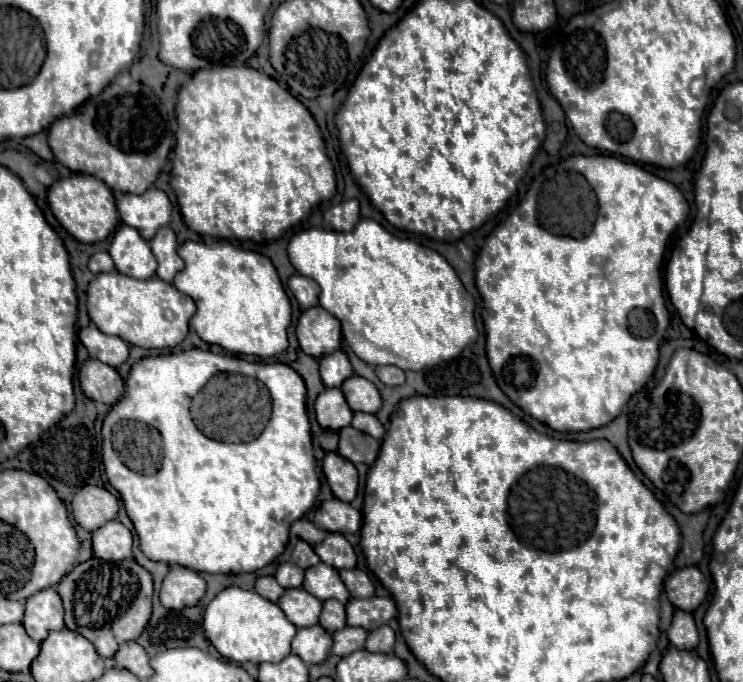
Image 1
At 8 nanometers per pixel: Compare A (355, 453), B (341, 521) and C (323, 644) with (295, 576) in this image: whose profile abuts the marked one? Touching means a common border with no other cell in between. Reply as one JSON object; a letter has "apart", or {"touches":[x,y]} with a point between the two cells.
{"A":"apart","B":"apart","C":"apart"}

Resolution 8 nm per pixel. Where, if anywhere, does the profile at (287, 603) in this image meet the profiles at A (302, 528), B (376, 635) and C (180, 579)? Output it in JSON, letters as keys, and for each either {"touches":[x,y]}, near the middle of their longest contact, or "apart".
{"A":"apart","B":"apart","C":"apart"}

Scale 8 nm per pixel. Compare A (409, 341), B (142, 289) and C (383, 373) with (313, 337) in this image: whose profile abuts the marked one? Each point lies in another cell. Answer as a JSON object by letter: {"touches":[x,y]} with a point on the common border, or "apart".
{"A":{"touches":[336,318]},"B":"apart","C":"apart"}

